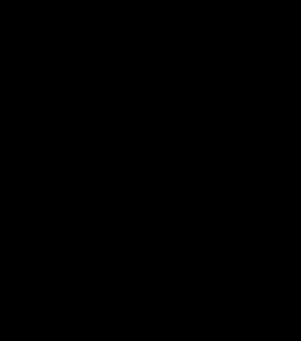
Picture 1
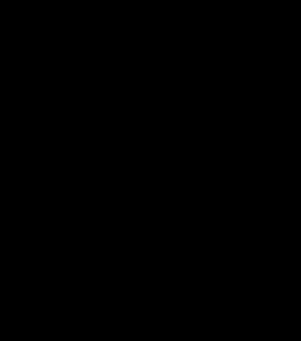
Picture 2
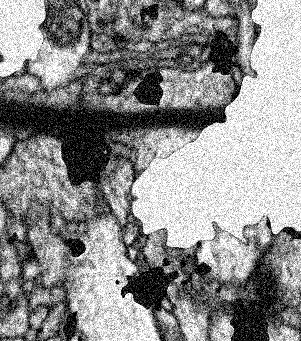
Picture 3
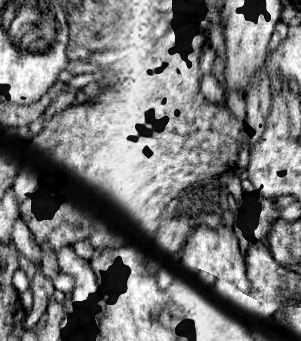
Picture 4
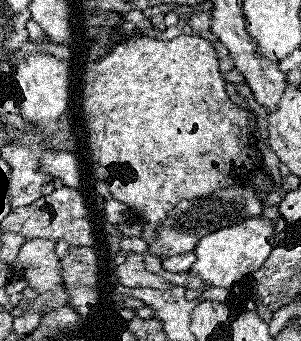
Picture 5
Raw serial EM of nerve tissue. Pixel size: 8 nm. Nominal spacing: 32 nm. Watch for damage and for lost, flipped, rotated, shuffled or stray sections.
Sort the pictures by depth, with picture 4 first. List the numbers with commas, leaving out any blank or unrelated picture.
4, 3, 5

